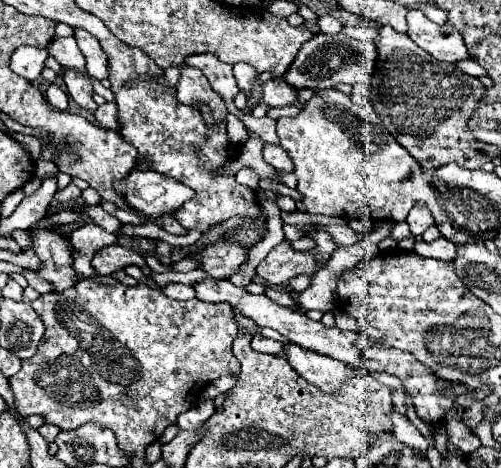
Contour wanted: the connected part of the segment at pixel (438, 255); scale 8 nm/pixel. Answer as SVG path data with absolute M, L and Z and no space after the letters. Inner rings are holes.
M440 237L440 239L432 241L432 243L420 241L420 243L414 245L412 251L418 253L418 255L424 255L424 257L434 257L434 259L442 259L442 261L454 261L456 253L458 253L458 247L452 241Z

